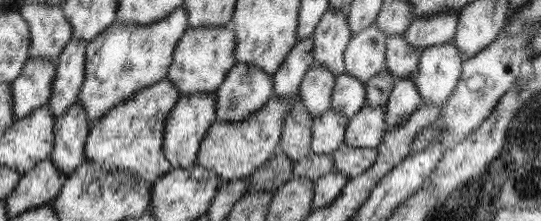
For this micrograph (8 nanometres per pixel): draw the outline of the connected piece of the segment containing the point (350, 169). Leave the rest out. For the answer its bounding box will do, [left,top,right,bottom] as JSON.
[332,143,378,180]

